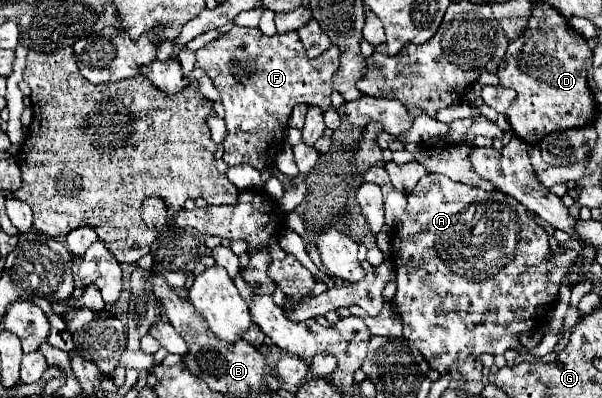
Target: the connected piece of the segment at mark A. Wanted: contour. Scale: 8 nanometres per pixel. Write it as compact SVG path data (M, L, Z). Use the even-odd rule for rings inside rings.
M427 174L423 176L417 186L411 190L409 194L409 204L399 220L399 224L393 228L393 242L391 242L391 256L393 256L393 264L397 270L397 292L393 298L395 310L403 320L403 336L413 340L413 344L417 346L417 350L421 350L423 358L429 362L429 366L433 370L437 370L439 374L449 374L455 380L465 378L465 382L481 382L481 354L503 354L505 350L515 350L519 348L519 334L529 332L533 328L539 328L543 324L543 320L549 314L551 304L555 304L555 298L559 294L559 286L561 280L567 272L567 268L577 260L577 252L567 252L567 254L553 254L549 248L549 238L545 228L541 228L535 222L533 212L529 212L523 204L517 204L517 200L513 200L511 196L505 196L503 192L487 192L475 186L465 186L465 184L457 184L445 176L437 176L437 174Z

